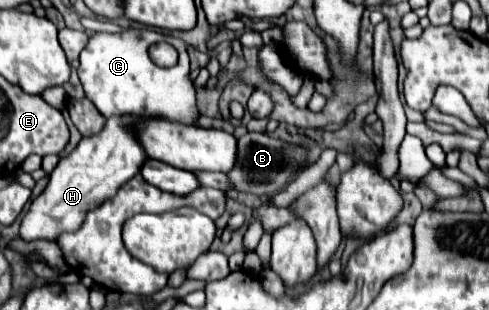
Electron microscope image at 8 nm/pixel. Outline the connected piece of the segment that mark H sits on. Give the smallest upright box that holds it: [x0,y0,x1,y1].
[20,115,146,241]

